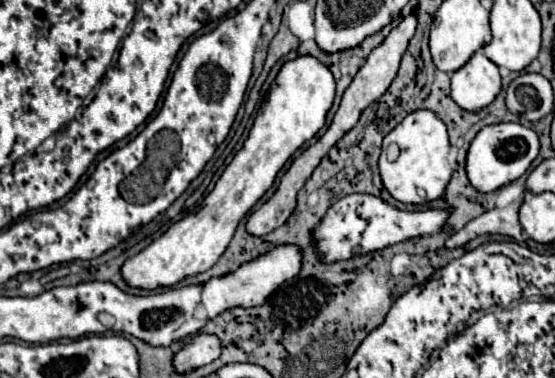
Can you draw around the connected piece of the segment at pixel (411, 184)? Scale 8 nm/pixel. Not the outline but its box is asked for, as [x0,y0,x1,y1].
[379,111,449,205]

